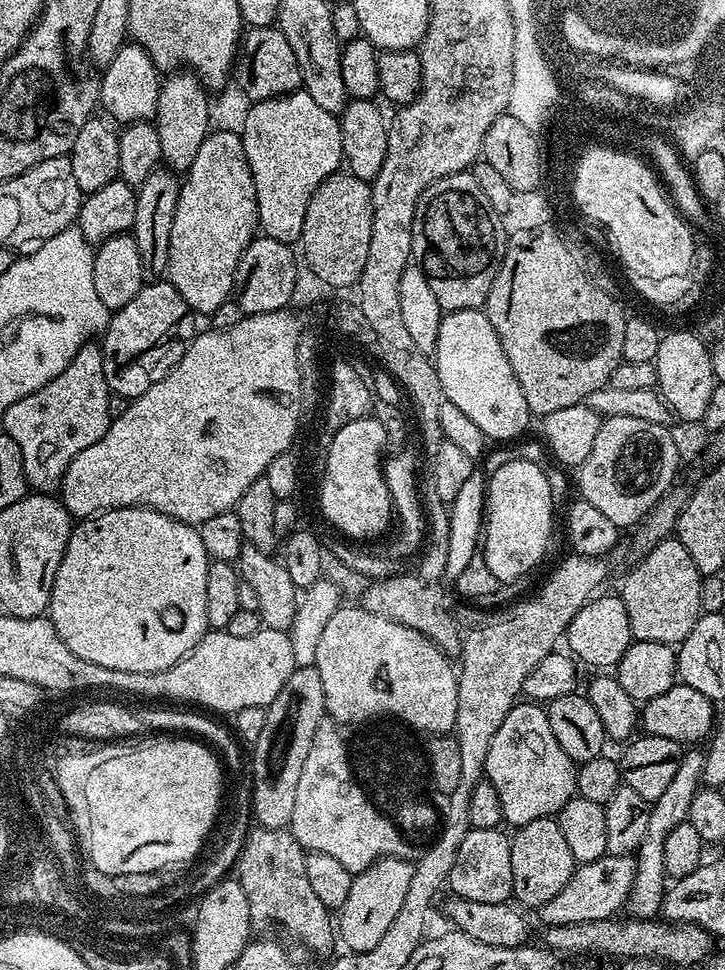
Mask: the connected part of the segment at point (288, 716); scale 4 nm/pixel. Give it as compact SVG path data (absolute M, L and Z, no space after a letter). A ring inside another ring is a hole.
M315 666L296 667L290 678L286 678L286 686L278 690L278 698L266 709L266 722L270 720L278 720L278 724L266 752L266 780L278 780L278 784L284 782L284 786L298 788L302 765L314 742L314 730L326 720L326 693L322 690L322 674L318 674Z

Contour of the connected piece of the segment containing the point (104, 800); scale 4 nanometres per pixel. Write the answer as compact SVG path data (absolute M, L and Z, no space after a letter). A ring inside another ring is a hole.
M184 738L188 740L152 740L149 744L136 744L133 748L120 748L124 746L96 746L93 752L80 752L77 756L64 756L60 760L60 765L56 768L56 778L54 777L55 787L60 789L60 798L67 803L67 807L70 809L71 815L78 820L79 834L78 837L84 839L84 845L88 853L93 855L93 861L99 865L99 869L103 873L108 875L128 875L128 874L146 874L147 872L157 872L161 870L171 869L173 866L184 866L187 860L192 860L200 852L200 847L204 844L204 839L208 836L208 831L212 828L212 823L216 820L216 815L220 812L220 799L224 796L224 776L220 773L222 771L221 761L218 759L217 753L213 751L207 743L201 742L196 738Z

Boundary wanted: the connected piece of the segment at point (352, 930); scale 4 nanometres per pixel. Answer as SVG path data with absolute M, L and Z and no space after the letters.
M386 856L369 866L365 872L357 872L352 877L350 894L338 910L338 936L344 939L344 948L349 952L374 950L378 942L390 930L390 922L398 918L406 890L410 890L413 861L399 856Z

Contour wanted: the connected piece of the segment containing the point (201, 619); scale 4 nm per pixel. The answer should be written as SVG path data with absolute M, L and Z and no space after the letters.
M112 508L109 512L101 512L91 518L84 518L73 527L72 537L66 546L66 554L58 566L58 574L54 578L52 600L48 603L47 615L58 634L72 652L78 654L86 662L94 662L98 666L106 666L110 670L138 670L153 672L166 670L174 666L184 656L192 651L198 641L209 631L206 618L206 574L210 557L206 546L202 546L199 531L191 524L183 524L153 508Z

